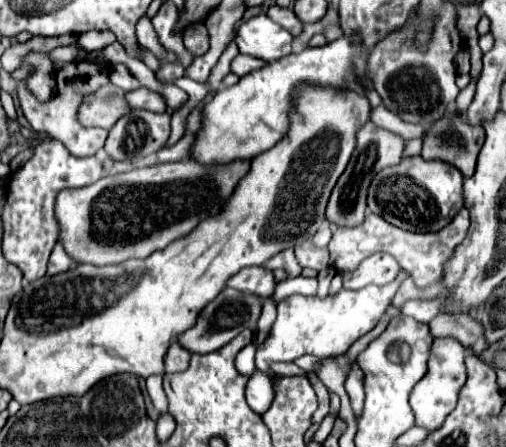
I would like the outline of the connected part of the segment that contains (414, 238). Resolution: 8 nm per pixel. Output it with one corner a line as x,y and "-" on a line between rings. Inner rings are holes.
466,208
460,210
460,214
444,230
440,230
436,234
404,232
404,230
392,226
390,222
386,222
384,218
380,218
378,214
368,214
360,226
336,230
336,234
332,236
332,240
328,244
330,266
344,270
344,272
352,272
358,268
358,264
364,260
364,256
370,256
374,252
388,252
398,260
398,264
408,272
408,276
414,280
414,284
418,288
426,288
430,284
442,282
442,278
444,278
442,266
452,258
456,246
462,244
462,240
466,238
468,226
470,226
470,212

